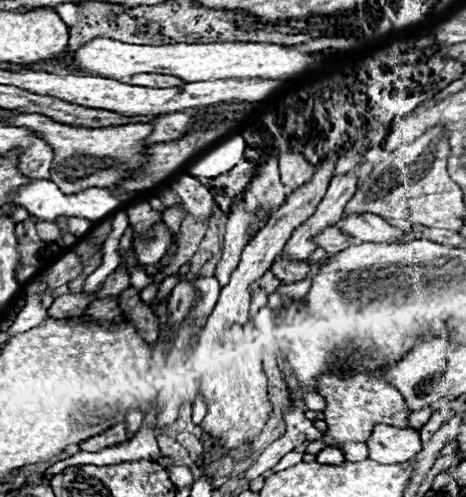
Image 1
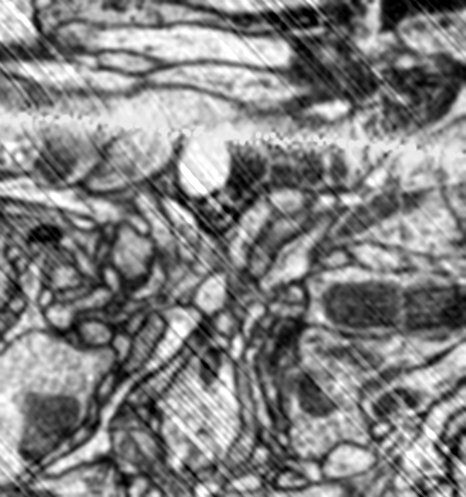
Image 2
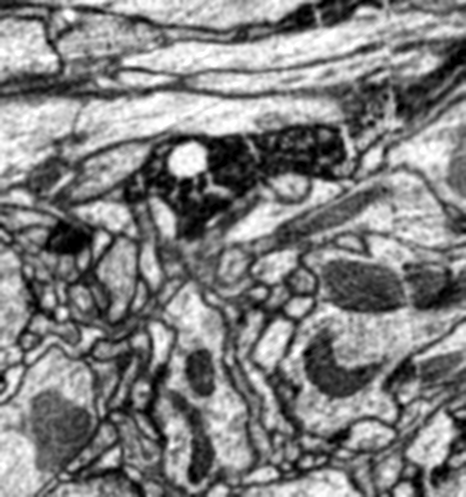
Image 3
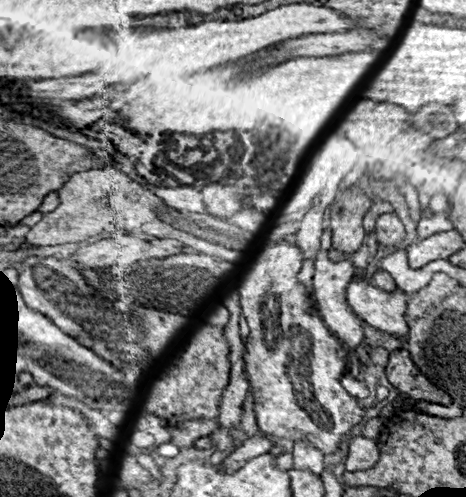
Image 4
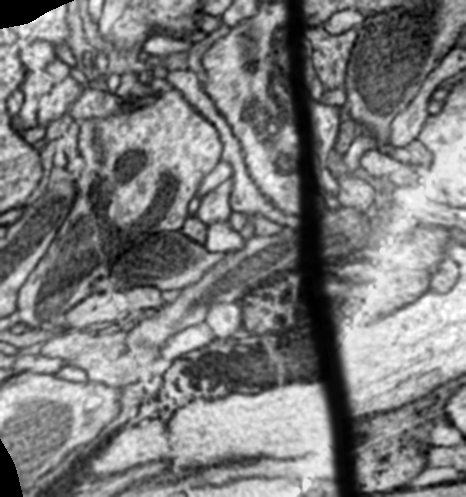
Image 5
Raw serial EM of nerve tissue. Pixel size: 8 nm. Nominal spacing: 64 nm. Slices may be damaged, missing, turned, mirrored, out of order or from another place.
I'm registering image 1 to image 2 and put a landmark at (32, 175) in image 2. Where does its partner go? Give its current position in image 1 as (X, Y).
(50, 180)

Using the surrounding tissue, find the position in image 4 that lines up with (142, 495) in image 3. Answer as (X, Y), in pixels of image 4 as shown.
(380, 434)

